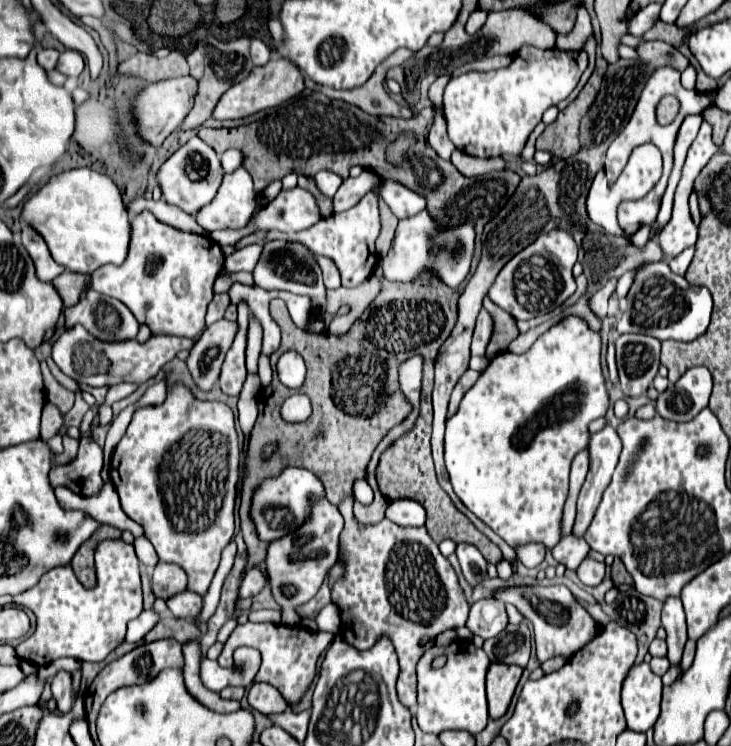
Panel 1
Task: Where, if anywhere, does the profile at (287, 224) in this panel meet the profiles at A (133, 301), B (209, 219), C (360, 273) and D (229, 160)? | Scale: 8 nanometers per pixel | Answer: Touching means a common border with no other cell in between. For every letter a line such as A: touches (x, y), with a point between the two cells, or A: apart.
A: touches (214, 241)
B: touches (234, 229)
C: touches (294, 232)
D: apart

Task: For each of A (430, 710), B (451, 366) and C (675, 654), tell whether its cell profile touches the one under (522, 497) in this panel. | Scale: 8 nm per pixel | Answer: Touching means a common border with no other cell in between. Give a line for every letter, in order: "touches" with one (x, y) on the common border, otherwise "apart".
A: apart
B: touches (443, 454)
C: apart

